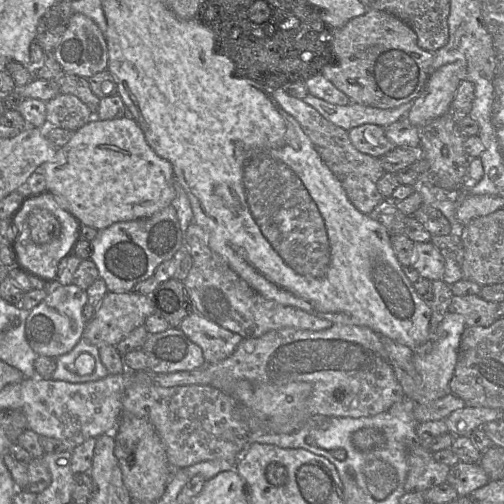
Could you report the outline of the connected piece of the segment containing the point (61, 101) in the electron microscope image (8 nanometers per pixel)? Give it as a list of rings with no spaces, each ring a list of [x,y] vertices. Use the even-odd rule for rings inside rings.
[[[58,94],[46,102],[48,126],[76,131],[93,118],[86,104],[73,94]]]

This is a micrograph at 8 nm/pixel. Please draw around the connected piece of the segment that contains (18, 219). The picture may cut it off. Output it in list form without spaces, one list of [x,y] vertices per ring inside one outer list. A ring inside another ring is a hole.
[[[46,194],[36,198],[27,199],[19,212],[14,216],[13,221],[10,221],[9,228],[10,232],[14,234],[12,248],[15,266],[22,269],[25,274],[31,272],[45,281],[53,281],[57,276],[59,262],[72,254],[73,247],[79,240],[80,223],[73,215],[63,208],[52,195]],[[36,208],[50,211],[61,224],[59,237],[51,243],[35,244],[31,239],[27,217],[30,212]]]

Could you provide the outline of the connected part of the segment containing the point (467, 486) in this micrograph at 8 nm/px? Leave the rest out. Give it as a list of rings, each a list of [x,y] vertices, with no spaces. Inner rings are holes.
[[[462,461],[450,468],[447,477],[447,482],[456,489],[459,496],[468,496],[489,481],[487,473],[479,463]]]

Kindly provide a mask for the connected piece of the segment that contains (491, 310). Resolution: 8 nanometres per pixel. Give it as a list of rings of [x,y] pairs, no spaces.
[[[453,295],[448,310],[462,315],[466,326],[489,326],[498,319],[497,307],[498,303],[486,301],[479,295]]]

